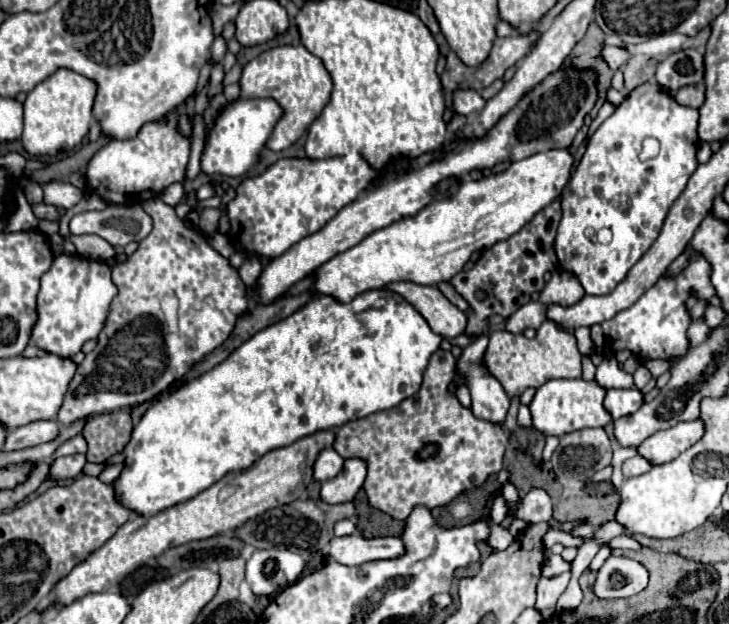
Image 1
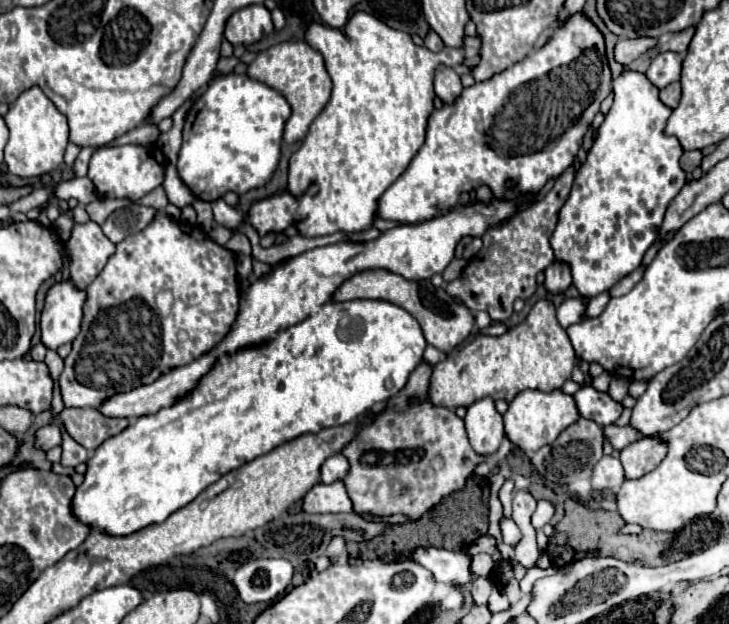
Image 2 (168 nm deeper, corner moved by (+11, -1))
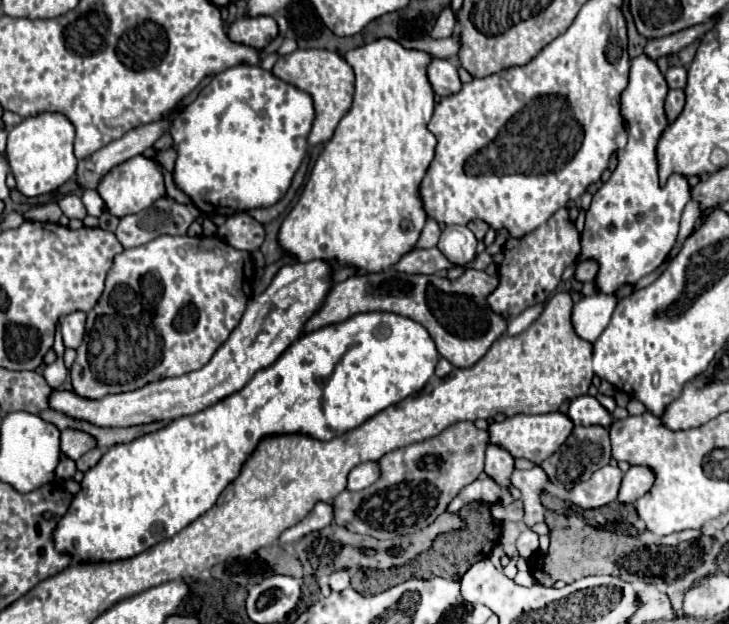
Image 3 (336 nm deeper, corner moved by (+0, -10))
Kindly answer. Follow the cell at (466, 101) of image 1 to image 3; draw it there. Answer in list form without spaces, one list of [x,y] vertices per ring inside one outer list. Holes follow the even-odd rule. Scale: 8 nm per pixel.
[[[433,58],[427,66],[427,78],[433,86],[433,92],[441,98],[447,94],[455,94],[455,90],[461,90],[461,80],[457,76],[457,68],[449,60]]]

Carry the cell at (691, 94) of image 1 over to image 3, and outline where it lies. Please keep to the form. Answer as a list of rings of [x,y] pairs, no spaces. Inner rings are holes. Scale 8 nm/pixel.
[[[669,90],[667,98],[665,98],[665,114],[667,114],[669,122],[673,122],[681,114],[683,102],[685,102],[685,92],[683,90]]]

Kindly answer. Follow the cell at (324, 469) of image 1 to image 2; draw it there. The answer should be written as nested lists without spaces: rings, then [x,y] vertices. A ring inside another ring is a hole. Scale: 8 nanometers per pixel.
[[[340,453],[328,457],[320,467],[322,483],[332,483],[332,481],[338,481],[338,479],[344,479],[346,473],[348,473],[348,461]]]

